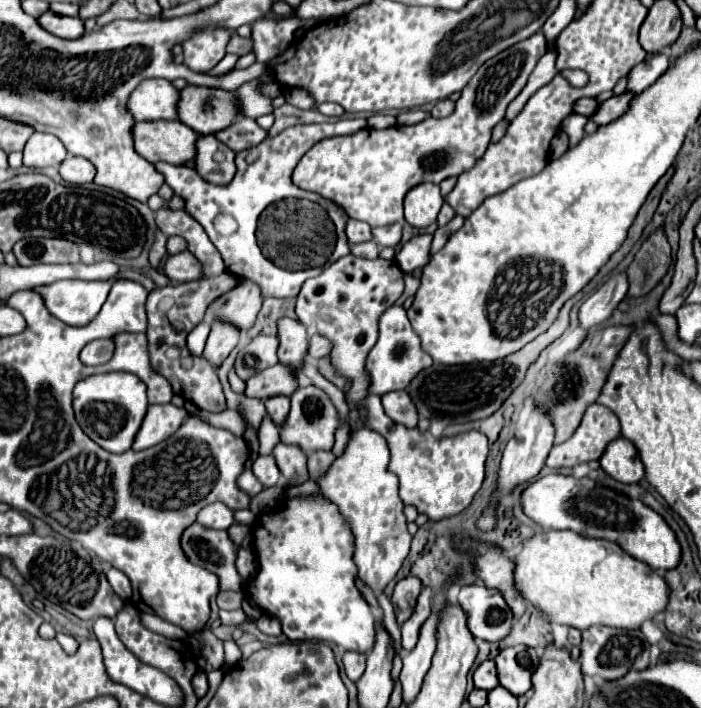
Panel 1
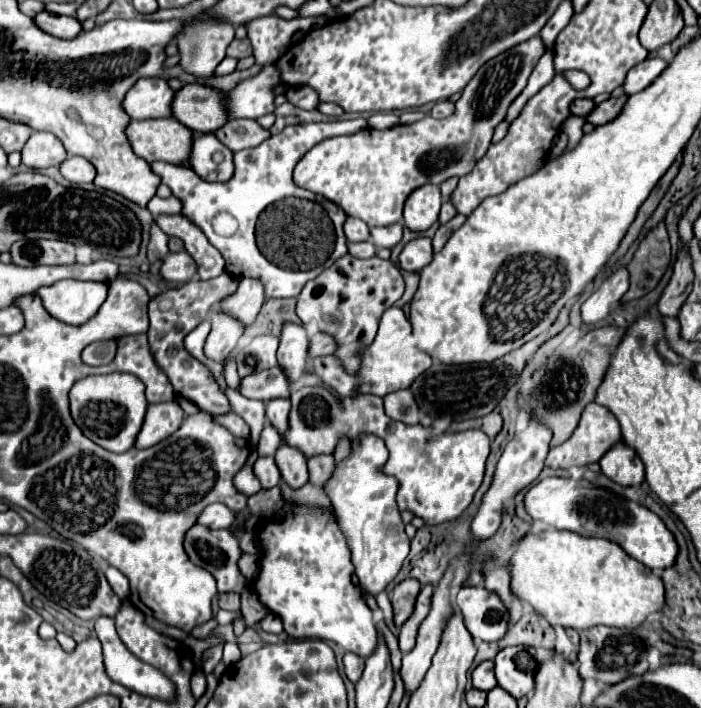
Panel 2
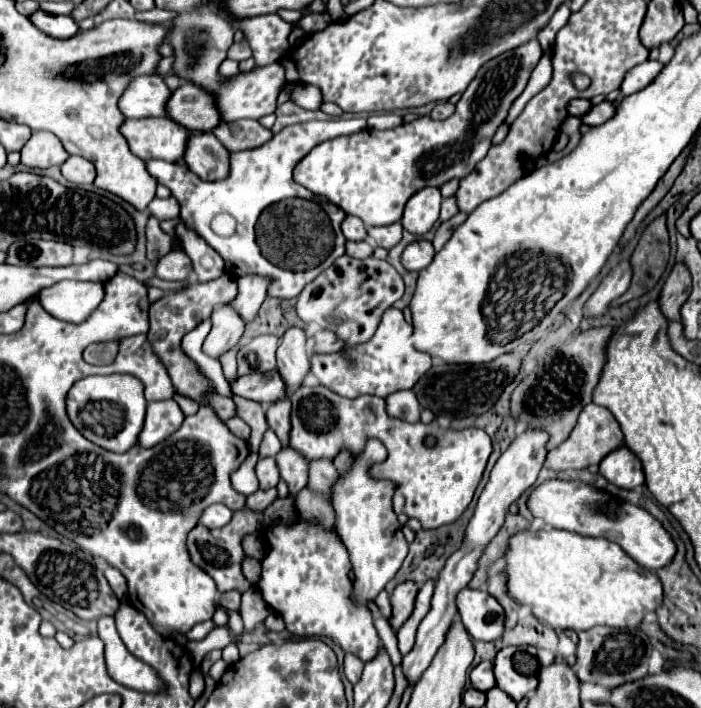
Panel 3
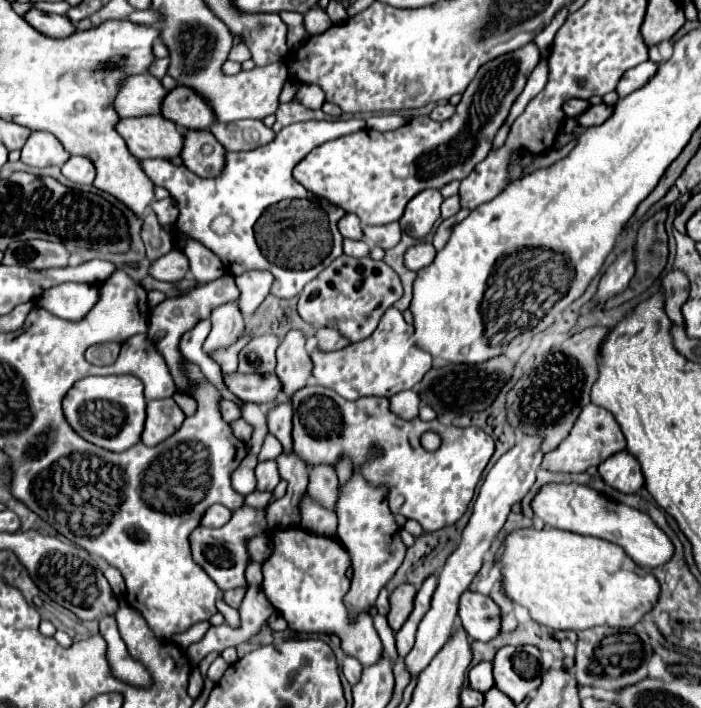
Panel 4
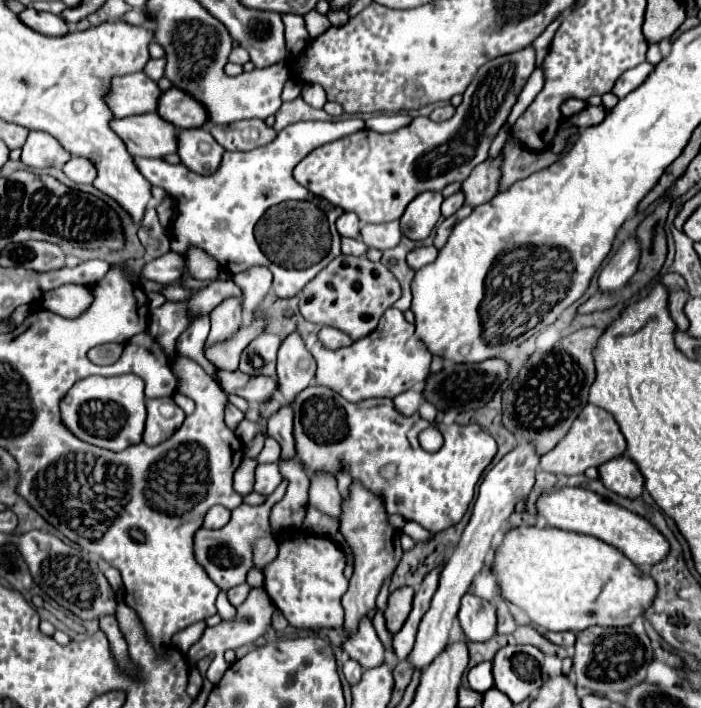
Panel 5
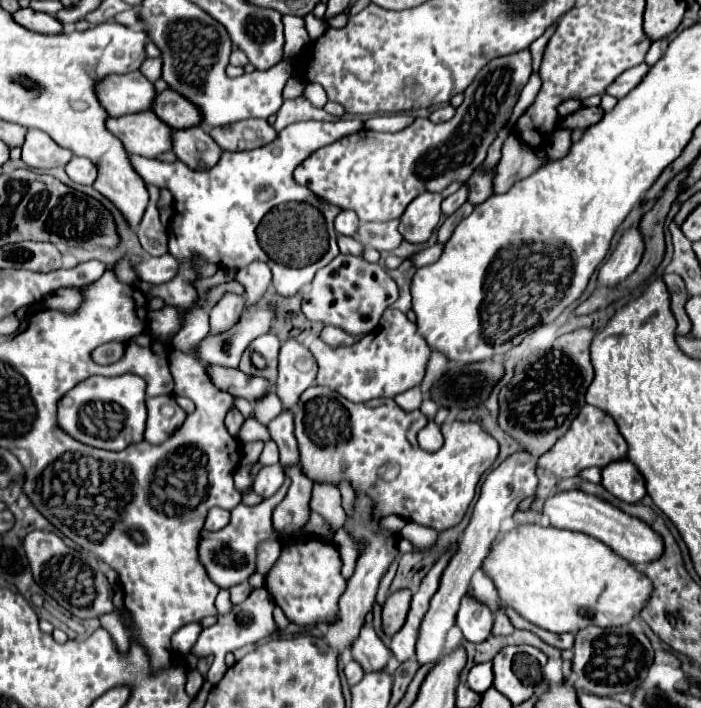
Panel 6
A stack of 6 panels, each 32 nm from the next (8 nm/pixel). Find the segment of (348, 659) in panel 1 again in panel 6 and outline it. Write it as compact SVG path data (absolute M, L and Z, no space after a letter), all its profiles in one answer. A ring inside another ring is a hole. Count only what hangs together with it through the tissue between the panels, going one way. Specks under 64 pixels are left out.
M350 660L350 662L344 666L344 674L346 674L346 680L348 680L348 684L350 684L350 686L354 686L354 684L358 684L358 682L362 680L362 676L364 676L364 670L362 670L362 666L360 666L358 662Z

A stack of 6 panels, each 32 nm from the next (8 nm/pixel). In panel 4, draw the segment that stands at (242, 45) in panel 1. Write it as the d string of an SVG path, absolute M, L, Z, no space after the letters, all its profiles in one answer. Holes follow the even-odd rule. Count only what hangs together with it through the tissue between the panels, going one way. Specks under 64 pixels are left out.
M238 42L238 44L234 44L232 46L232 50L230 50L230 56L228 56L230 60L234 60L234 62L244 62L244 60L248 60L250 58L250 50L248 50L248 46L244 44L244 42Z

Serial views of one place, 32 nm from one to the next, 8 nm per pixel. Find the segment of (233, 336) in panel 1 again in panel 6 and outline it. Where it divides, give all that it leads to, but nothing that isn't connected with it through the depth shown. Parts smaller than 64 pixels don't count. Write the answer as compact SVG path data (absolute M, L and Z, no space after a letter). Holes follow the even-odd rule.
M228 294L216 304L210 314L210 332L212 336L218 336L222 332L228 332L240 322L240 314L244 310L244 298L236 294Z

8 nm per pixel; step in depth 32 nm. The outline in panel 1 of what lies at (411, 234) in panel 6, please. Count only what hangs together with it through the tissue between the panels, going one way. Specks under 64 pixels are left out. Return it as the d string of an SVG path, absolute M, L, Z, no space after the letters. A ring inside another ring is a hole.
M422 182L404 198L404 216L414 228L426 228L436 222L436 216L442 208L440 186L434 182Z

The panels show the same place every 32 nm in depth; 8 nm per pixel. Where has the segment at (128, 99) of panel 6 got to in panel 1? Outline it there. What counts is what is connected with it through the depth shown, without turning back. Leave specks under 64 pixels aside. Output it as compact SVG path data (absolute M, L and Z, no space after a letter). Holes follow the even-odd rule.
M144 80L128 100L128 110L136 122L152 120L178 120L180 92L170 80Z

